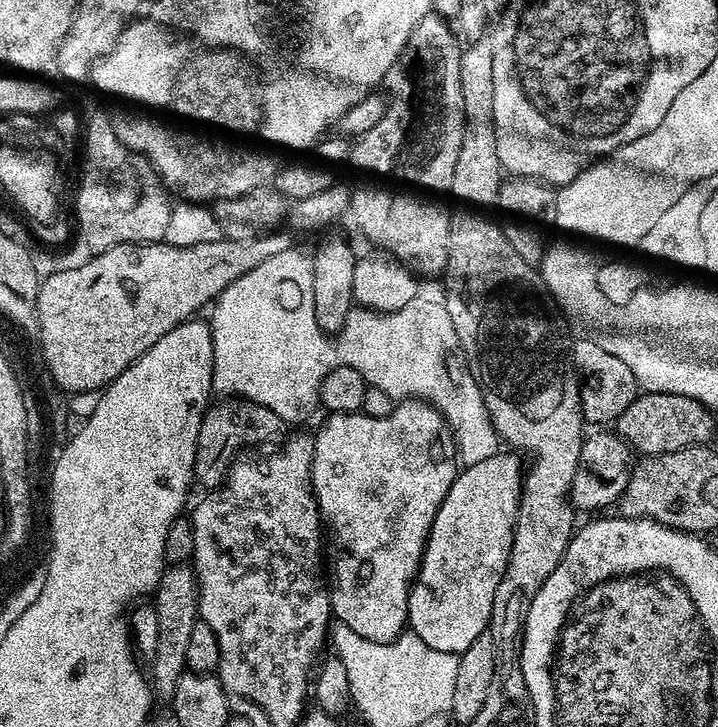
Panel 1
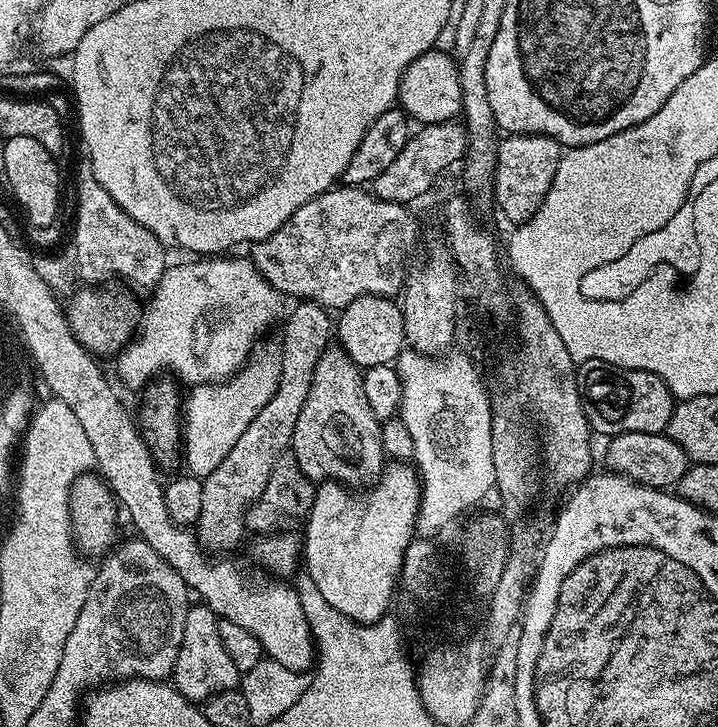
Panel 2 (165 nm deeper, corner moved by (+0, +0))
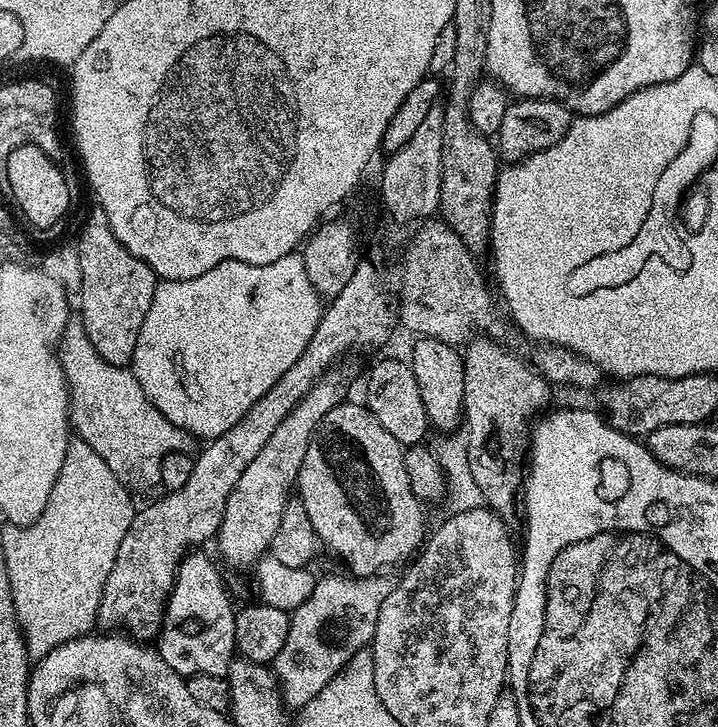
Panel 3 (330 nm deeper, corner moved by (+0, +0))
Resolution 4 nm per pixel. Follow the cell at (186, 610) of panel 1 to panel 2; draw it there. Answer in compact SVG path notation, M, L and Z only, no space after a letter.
M311 302L297 303L297 308L292 313L287 313L288 321L284 324L284 345L280 348L278 363L280 366L280 381L274 390L274 398L254 414L254 422L242 430L238 442L234 442L230 454L222 458L222 463L208 476L203 477L202 486L202 512L198 514L198 522L194 525L197 540L201 548L209 554L228 554L231 548L240 544L240 539L246 536L244 519L248 508L266 490L270 482L270 474L274 470L274 462L283 452L289 451L294 426L298 422L298 414L302 414L302 406L306 406L306 394L310 394L310 382L314 378L314 368L318 366L318 358L326 351L334 340L334 316L329 309L320 304Z

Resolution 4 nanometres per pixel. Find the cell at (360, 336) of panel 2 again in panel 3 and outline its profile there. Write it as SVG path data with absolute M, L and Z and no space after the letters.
M329 370L317 380L316 385L300 399L299 406L278 422L278 430L270 434L266 446L258 450L254 462L242 470L238 486L234 486L234 490L230 490L230 498L226 498L226 514L222 514L218 533L221 561L224 559L228 564L251 569L271 549L278 522L282 522L282 514L296 488L296 479L316 427L326 414L330 414L330 410L334 410L334 406L345 403L344 383L348 376L336 371Z

